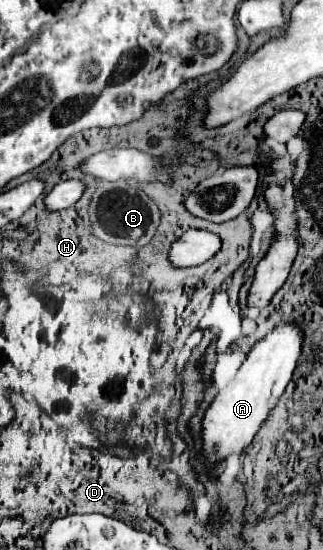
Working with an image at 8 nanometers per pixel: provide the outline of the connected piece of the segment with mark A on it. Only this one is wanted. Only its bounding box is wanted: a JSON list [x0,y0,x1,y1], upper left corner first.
[203,321,305,463]

